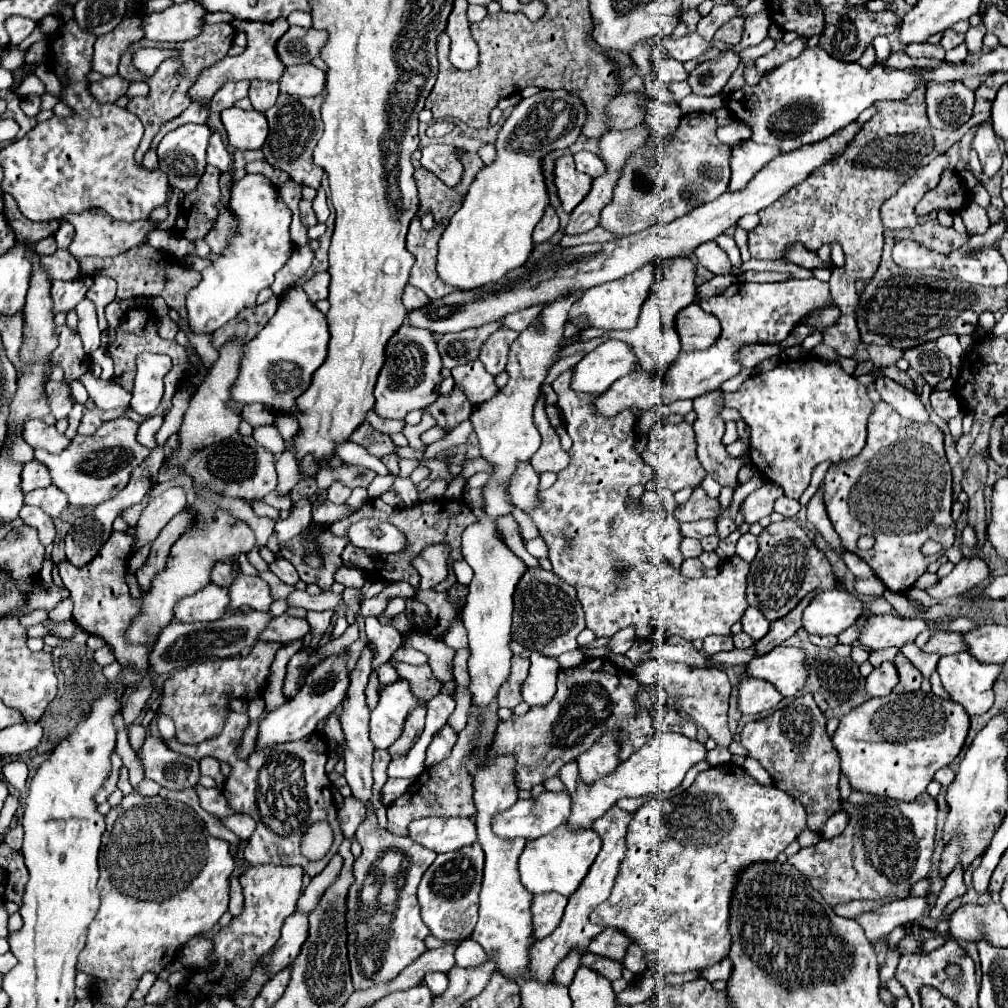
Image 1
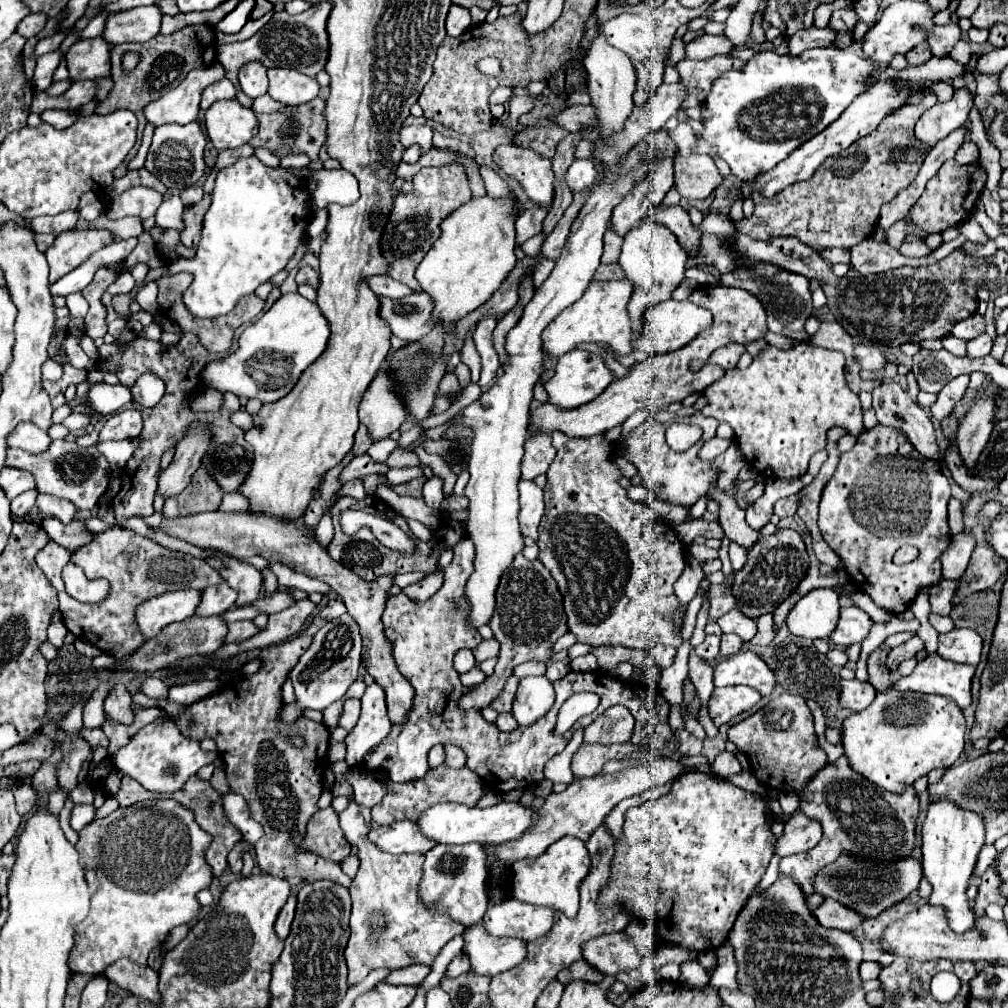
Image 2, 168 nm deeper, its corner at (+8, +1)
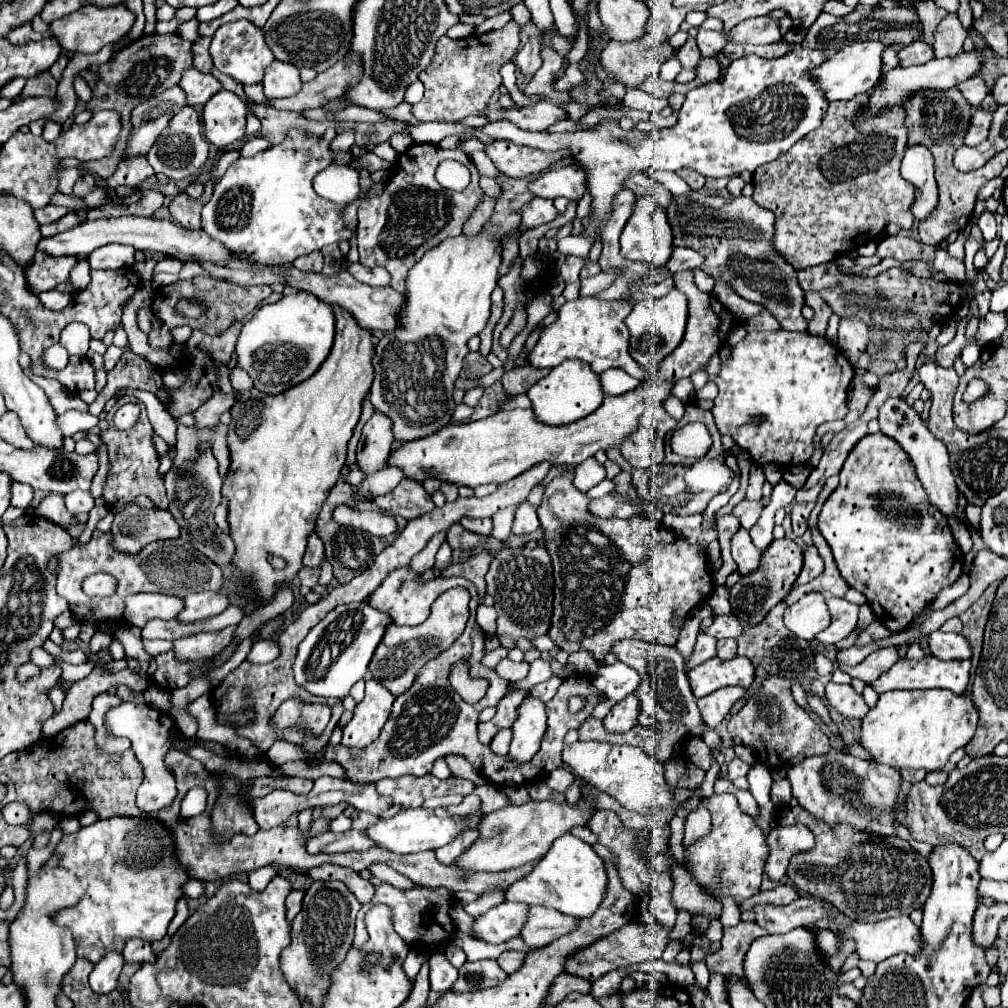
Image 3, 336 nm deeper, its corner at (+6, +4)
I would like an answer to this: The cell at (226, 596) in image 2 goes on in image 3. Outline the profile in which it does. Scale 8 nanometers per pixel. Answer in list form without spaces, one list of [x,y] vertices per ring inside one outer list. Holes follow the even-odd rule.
[[[221,592],[187,594],[183,598],[183,610],[177,614],[177,620],[187,622],[187,624],[201,622],[201,620],[207,620],[207,618],[223,612],[227,606],[229,606],[229,598]]]

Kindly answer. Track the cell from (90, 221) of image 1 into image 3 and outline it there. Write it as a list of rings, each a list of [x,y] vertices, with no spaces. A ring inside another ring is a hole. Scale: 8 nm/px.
[[[35,254],[33,262],[25,266],[27,288],[33,294],[53,290],[59,282],[65,282],[69,278],[75,262],[77,258],[47,258],[45,254]]]

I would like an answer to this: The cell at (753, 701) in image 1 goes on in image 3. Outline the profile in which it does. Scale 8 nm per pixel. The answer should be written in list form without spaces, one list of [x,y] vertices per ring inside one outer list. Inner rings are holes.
[[[727,686],[727,688],[721,688],[721,690],[715,690],[711,692],[709,696],[703,696],[699,698],[699,710],[701,710],[701,716],[703,716],[703,722],[709,726],[709,728],[715,728],[717,724],[723,722],[723,718],[729,714],[731,706],[745,694],[743,688],[739,686]]]

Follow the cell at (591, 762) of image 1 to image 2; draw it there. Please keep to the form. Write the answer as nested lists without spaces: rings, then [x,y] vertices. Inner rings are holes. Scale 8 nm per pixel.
[[[623,705],[609,707],[603,715],[599,715],[589,727],[583,731],[583,743],[599,743],[599,745],[615,745],[627,743],[633,733],[633,717]]]

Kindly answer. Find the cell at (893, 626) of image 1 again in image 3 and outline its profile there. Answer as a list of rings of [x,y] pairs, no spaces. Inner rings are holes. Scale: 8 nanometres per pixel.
[[[827,596],[825,602],[829,608],[831,624],[823,632],[819,632],[815,640],[819,640],[821,644],[835,644],[845,636],[849,636],[851,630],[855,630],[859,606],[847,602],[845,598],[835,598],[835,596]]]

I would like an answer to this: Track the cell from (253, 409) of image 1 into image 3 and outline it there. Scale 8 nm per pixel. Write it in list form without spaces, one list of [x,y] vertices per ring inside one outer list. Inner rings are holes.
[[[233,366],[231,368],[231,384],[233,384],[233,388],[237,392],[243,392],[243,390],[247,390],[247,388],[253,386],[253,380],[251,380],[251,376],[243,368]]]

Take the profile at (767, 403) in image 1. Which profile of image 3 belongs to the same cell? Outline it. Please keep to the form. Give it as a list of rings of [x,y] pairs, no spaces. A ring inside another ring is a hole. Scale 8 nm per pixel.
[[[749,332],[737,346],[731,348],[727,362],[721,362],[721,372],[715,376],[719,388],[713,400],[713,416],[721,436],[731,436],[735,444],[745,448],[757,466],[779,464],[783,468],[805,464],[813,454],[813,436],[819,424],[841,420],[847,414],[847,392],[853,380],[853,366],[827,338],[807,332]]]

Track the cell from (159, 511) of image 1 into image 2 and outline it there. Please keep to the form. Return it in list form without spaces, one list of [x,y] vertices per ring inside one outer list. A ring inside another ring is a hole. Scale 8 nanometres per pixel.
[[[191,425],[187,437],[177,445],[171,465],[161,473],[157,495],[163,499],[177,497],[189,483],[193,473],[199,469],[201,457],[209,447],[209,431],[203,425]]]

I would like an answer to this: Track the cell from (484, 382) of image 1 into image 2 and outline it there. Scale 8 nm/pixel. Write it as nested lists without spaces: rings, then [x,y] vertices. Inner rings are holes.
[[[469,335],[469,339],[465,339],[465,347],[461,349],[461,363],[465,363],[471,371],[471,383],[477,383],[479,381],[479,357],[477,357],[477,351],[473,349],[473,339]]]

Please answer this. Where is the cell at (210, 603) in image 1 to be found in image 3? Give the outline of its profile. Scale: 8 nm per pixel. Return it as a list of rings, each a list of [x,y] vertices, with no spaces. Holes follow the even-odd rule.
[[[131,594],[125,598],[123,620],[143,628],[151,618],[173,620],[183,606],[181,598],[167,594]]]

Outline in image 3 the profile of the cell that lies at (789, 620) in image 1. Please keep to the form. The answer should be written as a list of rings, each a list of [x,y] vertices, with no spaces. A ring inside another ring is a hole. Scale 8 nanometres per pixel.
[[[809,546],[809,548],[805,550],[805,554],[803,554],[803,570],[801,570],[799,578],[797,578],[797,584],[805,584],[805,582],[813,580],[813,578],[817,578],[821,572],[823,572],[823,560],[821,560],[821,556],[817,554],[815,546]]]

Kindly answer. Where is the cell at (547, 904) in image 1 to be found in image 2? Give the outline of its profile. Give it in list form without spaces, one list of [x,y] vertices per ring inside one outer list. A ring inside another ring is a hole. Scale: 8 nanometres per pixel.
[[[517,899],[503,901],[491,907],[485,917],[485,929],[495,937],[515,937],[521,941],[535,941],[553,927],[555,911],[551,907],[537,907]]]

